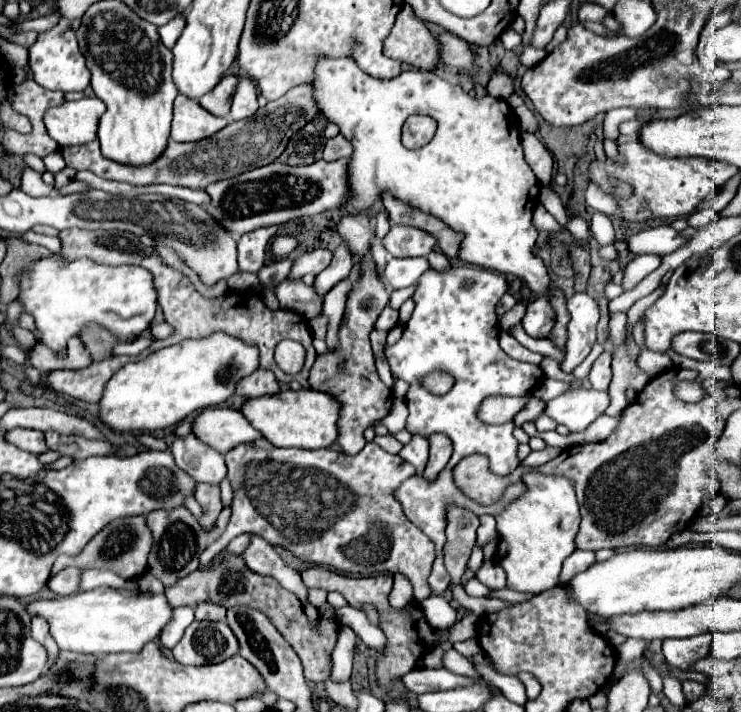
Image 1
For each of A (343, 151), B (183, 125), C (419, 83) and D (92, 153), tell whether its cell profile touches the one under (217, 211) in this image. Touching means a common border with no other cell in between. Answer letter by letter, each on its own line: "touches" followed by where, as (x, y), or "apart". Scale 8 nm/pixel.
A: touches (334, 160)
B: apart
C: touches (345, 184)
D: touches (241, 173)

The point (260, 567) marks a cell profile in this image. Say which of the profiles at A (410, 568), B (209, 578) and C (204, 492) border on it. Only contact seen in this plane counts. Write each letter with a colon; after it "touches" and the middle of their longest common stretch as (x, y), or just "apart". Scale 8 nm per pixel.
A: touches (266, 539)
B: touches (281, 584)
C: apart

